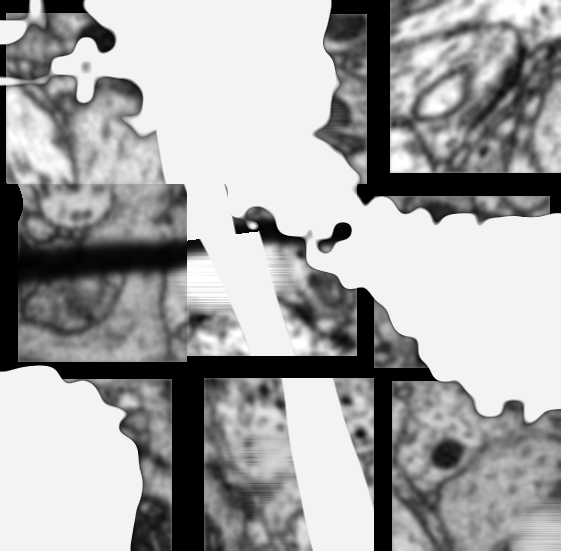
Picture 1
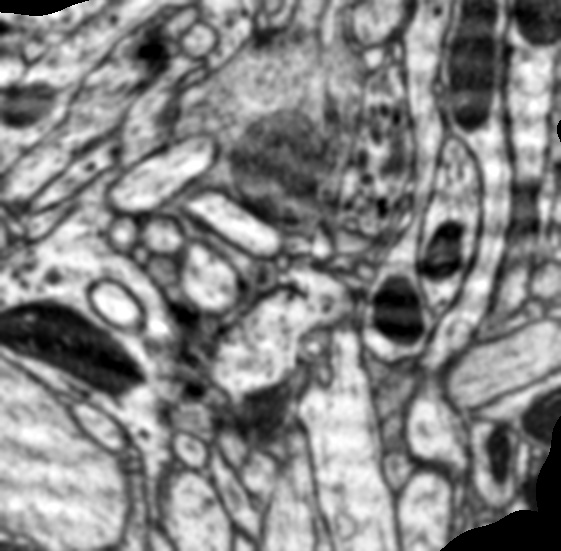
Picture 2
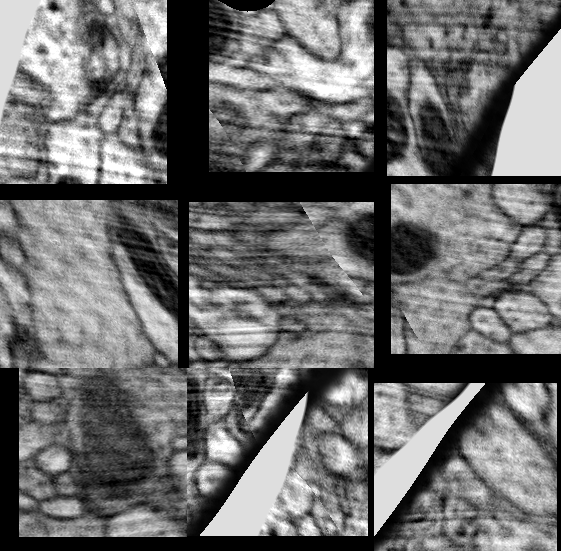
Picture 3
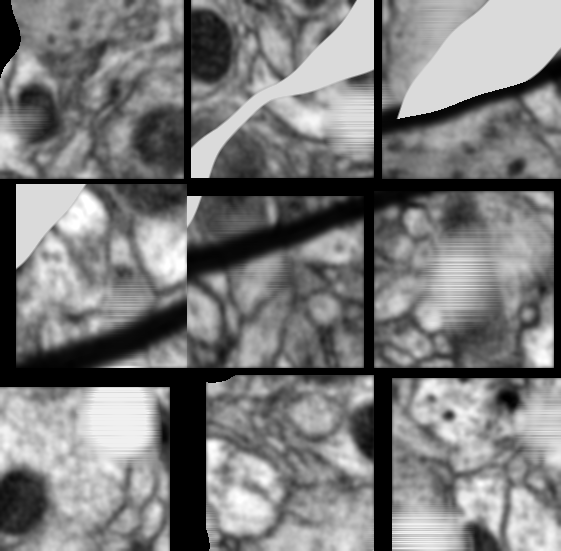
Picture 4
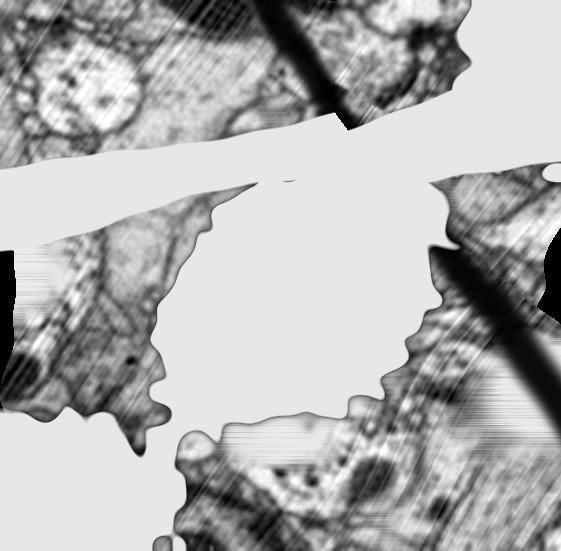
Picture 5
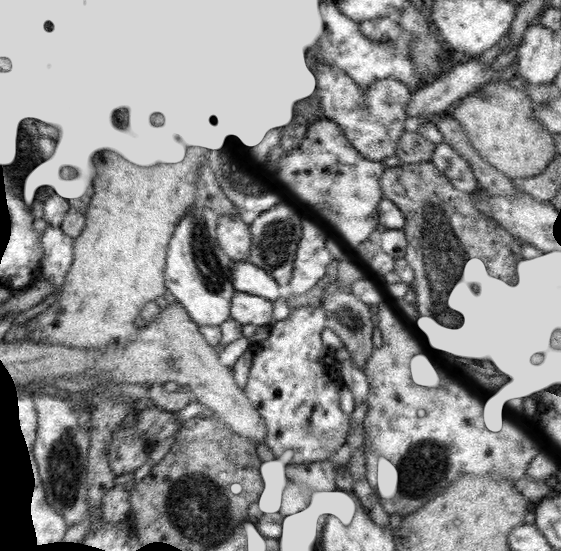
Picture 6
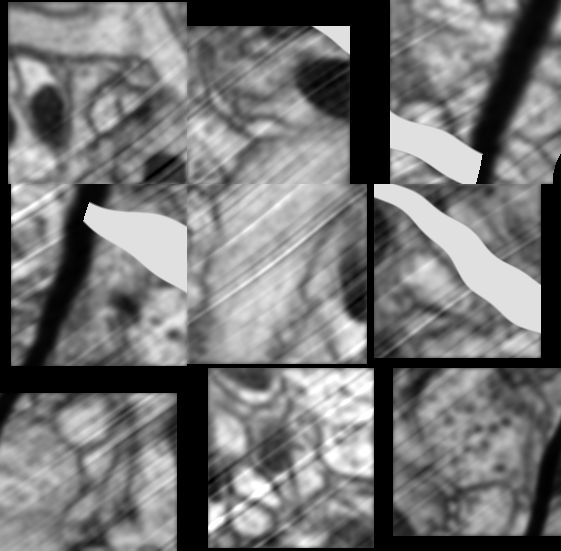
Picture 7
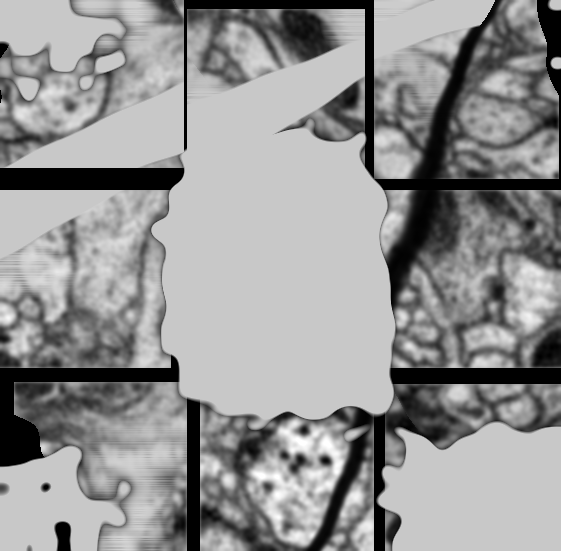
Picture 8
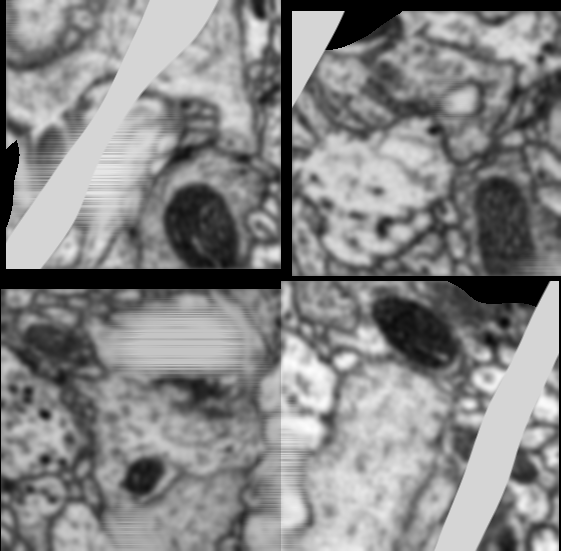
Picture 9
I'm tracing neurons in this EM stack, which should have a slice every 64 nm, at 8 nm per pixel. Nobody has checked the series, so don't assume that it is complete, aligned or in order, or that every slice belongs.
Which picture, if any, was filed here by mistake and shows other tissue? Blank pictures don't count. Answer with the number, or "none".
2

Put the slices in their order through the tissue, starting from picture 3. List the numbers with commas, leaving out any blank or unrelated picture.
3, 4, 6, 7, 9, 1, 8, 5

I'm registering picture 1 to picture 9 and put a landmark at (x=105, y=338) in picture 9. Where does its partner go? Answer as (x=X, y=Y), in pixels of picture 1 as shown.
(x=381, y=319)

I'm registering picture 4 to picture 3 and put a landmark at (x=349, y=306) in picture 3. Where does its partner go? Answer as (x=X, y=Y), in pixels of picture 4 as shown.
(x=348, y=491)

